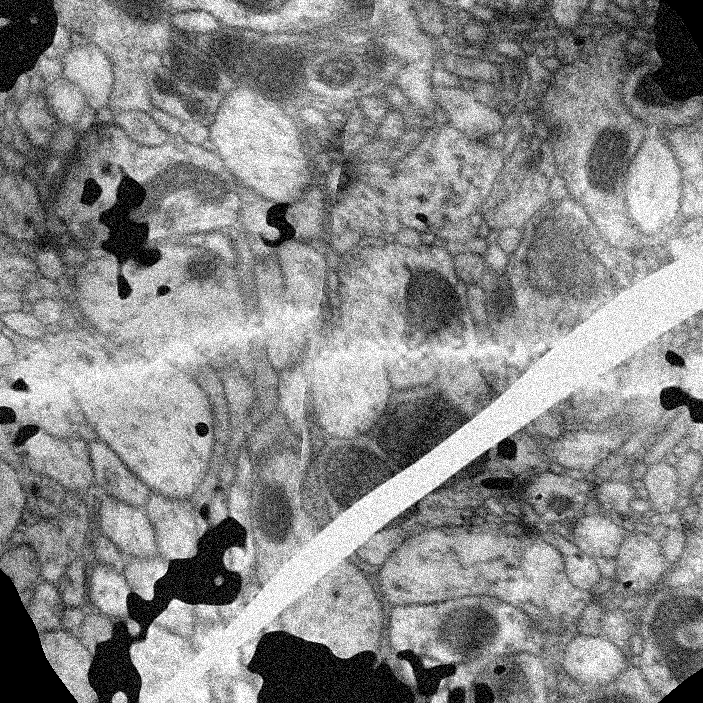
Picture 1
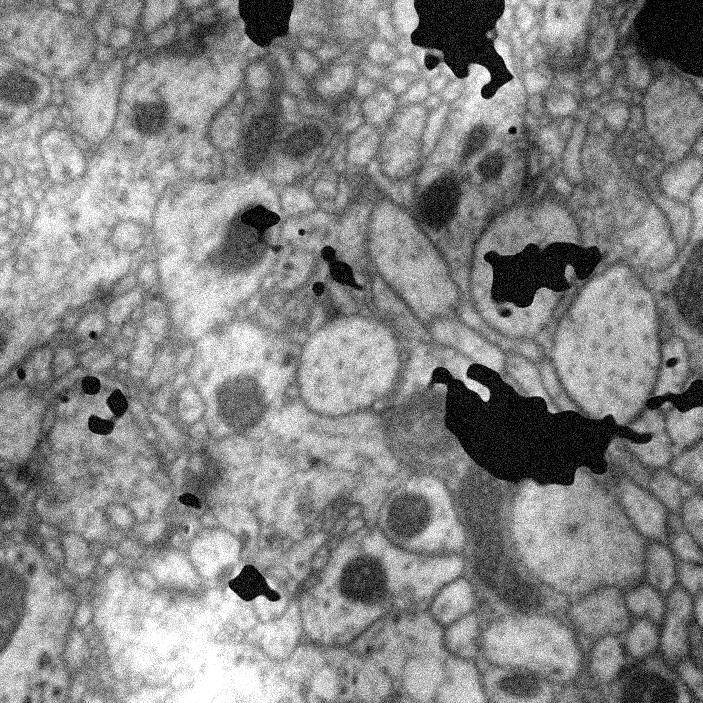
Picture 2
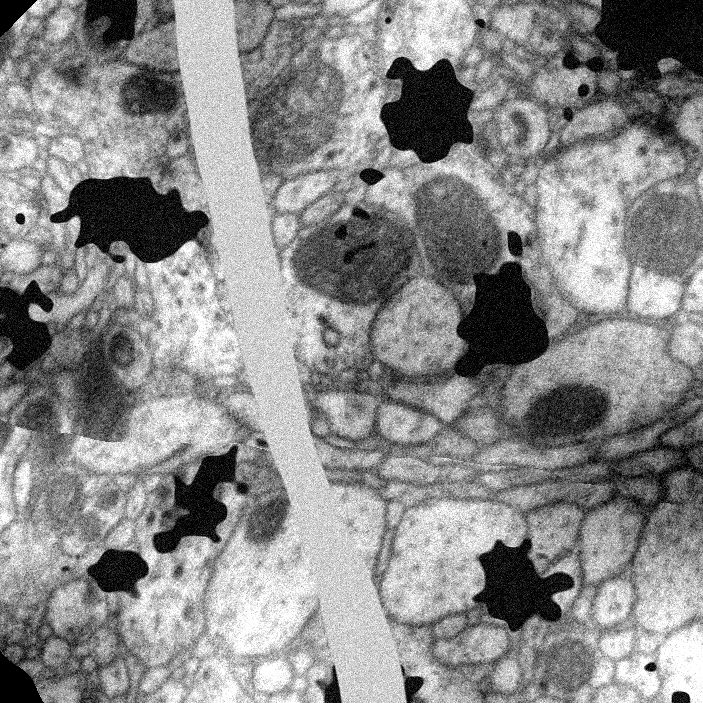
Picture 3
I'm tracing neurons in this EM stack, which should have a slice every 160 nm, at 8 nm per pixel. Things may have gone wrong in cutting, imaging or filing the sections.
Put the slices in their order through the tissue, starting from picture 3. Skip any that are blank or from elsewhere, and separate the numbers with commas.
3, 1, 2

